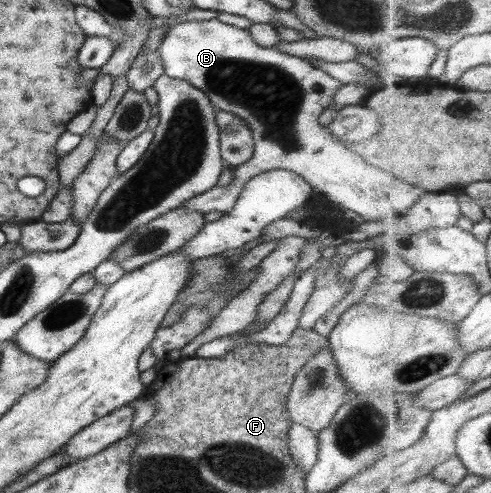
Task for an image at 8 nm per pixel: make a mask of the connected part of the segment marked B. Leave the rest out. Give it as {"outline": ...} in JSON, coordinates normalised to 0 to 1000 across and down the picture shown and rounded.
{"outline":[[[442,37],[407,43],[385,41],[344,53],[318,105],[330,122],[334,152],[377,162],[391,176],[407,181],[438,221],[468,227],[495,243],[505,254],[515,284],[515,310],[509,325],[475,339],[477,353],[466,375],[454,379],[440,375],[428,385],[387,402],[365,420],[411,434],[428,428],[464,432],[493,391],[491,381],[509,363],[532,349],[564,341],[605,353],[619,369],[627,371],[642,398],[656,398],[672,414],[684,414],[690,426],[731,434],[741,450],[778,444],[794,446],[802,454],[864,394],[878,391],[855,377],[831,373],[831,367],[815,357],[778,353],[770,341],[749,333],[735,316],[725,316],[717,302],[711,302],[699,286],[684,282],[660,254],[648,247],[648,233],[656,231],[668,213],[676,213],[680,189],[699,170],[656,142],[635,136],[619,120],[587,114],[578,105],[566,105],[558,95],[534,97],[519,87],[519,81],[513,81],[503,61],[456,49]]]}

